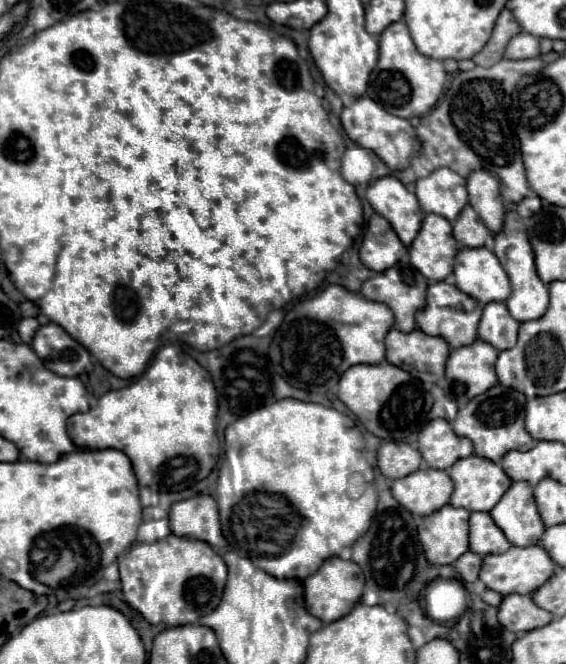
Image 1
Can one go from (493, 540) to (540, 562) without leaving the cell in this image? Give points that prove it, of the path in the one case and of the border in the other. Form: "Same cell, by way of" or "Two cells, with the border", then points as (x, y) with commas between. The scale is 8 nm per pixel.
Two cells, with the border (483, 558), (486, 555), (505, 553), (506, 551), (508, 551), (511, 545)

